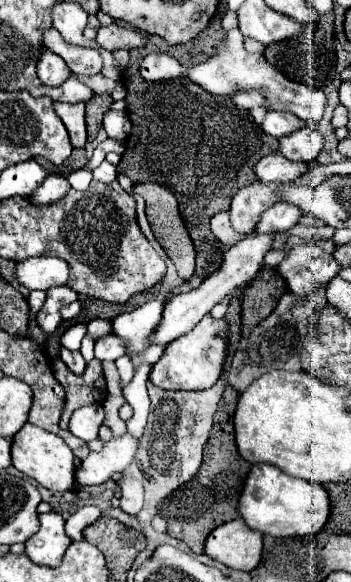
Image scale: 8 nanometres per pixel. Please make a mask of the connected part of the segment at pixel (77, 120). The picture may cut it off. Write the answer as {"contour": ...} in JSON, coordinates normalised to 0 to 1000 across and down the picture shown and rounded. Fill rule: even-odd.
{"contour":[[[154,175],[160,196],[177,203],[194,230],[199,247],[211,254],[234,254],[245,247],[245,213],[239,213],[239,179],[188,179]]]}

